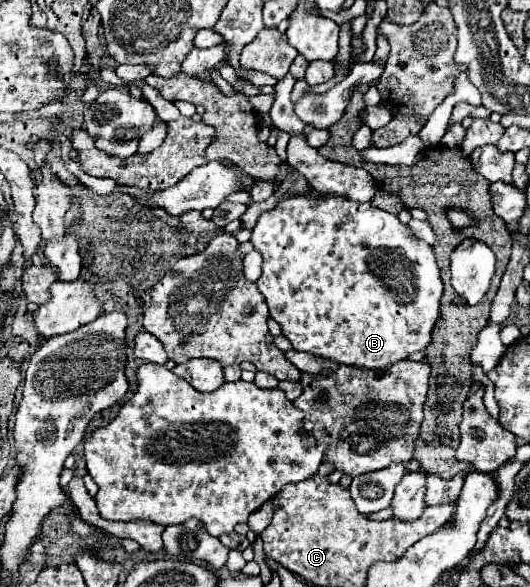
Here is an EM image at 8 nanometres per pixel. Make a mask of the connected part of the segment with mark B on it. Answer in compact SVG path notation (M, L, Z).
M294 196L294 198L282 200L274 210L268 210L258 218L256 228L252 230L252 244L264 256L262 276L256 284L266 298L270 316L280 324L284 336L292 342L294 350L318 354L322 358L336 360L346 366L378 370L386 364L394 364L394 362L406 358L412 352L424 350L430 344L432 328L440 316L440 296L442 296L440 272L436 266L436 258L432 254L432 246L426 242L420 242L418 238L412 238L412 234L408 234L408 226L400 224L400 220L394 214L382 212L380 208L372 208L370 204L352 202L350 198L344 198L344 196L324 196L324 198L316 198L316 200L304 198L304 196Z

